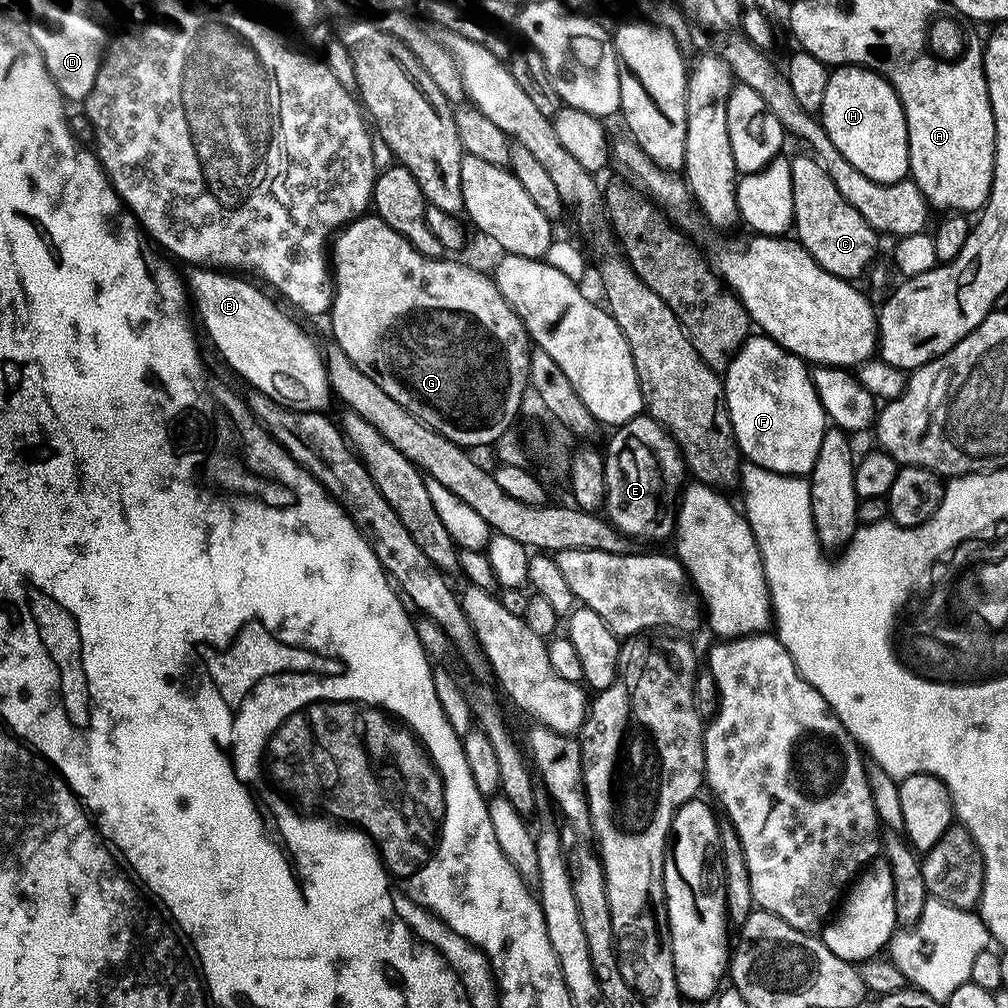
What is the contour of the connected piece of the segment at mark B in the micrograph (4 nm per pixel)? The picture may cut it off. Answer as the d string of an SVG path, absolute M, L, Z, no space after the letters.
M200 266L189 272L192 273L186 276L186 288L194 305L195 315L198 320L200 315L200 320L204 323L213 346L220 351L221 358L246 383L253 384L262 395L269 396L276 404L281 404L281 409L323 413L328 404L328 396L330 400L325 357L316 349L315 342L267 296L269 293L263 287L255 288L251 279L241 278L224 270L211 270Z

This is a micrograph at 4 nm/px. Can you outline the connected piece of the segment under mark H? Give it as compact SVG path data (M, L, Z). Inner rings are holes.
M840 66L829 71L826 82L826 94L822 94L822 106L818 119L824 125L826 134L830 134L830 142L838 146L838 154L854 166L866 178L883 184L893 184L905 179L908 171L908 123L902 102L895 90L888 85L883 76L859 66Z

